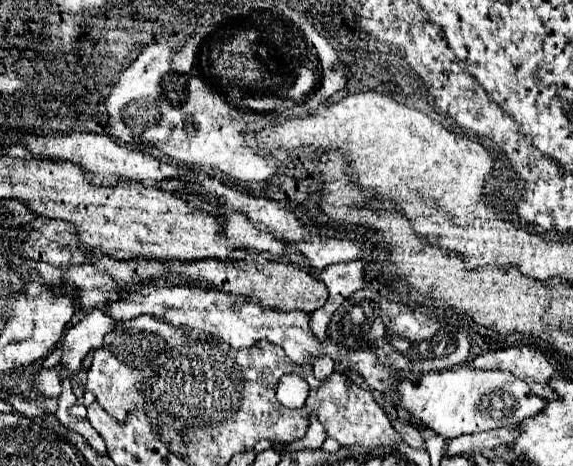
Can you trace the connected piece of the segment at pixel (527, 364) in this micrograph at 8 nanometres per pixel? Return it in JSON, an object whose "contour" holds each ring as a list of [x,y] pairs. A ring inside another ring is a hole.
{"contour":[[[513,346],[495,352],[483,352],[469,362],[471,368],[479,370],[503,370],[511,372],[519,380],[523,380],[533,394],[551,400],[557,394],[547,386],[549,378],[557,374],[557,370],[547,362],[541,350],[531,346]]]}

